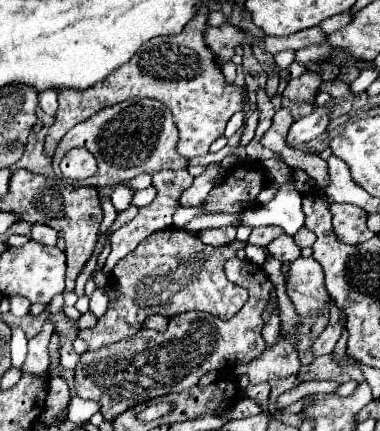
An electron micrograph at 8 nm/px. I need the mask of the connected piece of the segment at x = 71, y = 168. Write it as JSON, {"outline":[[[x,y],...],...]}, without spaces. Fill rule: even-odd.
{"outline":[[[85,149],[69,151],[65,161],[61,161],[61,171],[67,179],[73,179],[73,181],[89,179],[97,173],[97,159]],[[75,153],[79,153],[79,157],[75,157]]]}

